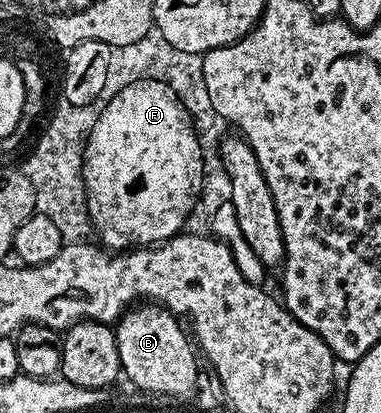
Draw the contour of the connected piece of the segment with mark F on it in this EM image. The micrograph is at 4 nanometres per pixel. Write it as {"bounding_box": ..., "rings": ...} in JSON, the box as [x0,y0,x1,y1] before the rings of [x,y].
{"bounding_box":[83,76,205,252],"rings":[[[145,76],[141,80],[121,88],[121,92],[110,95],[106,102],[107,107],[104,105],[100,109],[97,120],[91,129],[91,135],[87,137],[87,146],[83,149],[83,179],[87,189],[87,215],[91,218],[94,233],[96,235],[99,233],[98,241],[112,252],[126,252],[132,248],[154,246],[169,238],[174,238],[188,225],[193,214],[191,209],[196,209],[197,195],[205,173],[203,149],[199,147],[199,136],[195,125],[191,123],[189,112],[183,107],[181,100],[177,100],[177,92],[173,92],[173,88],[169,88],[169,84],[161,84],[161,80],[153,80],[150,76]]]}

